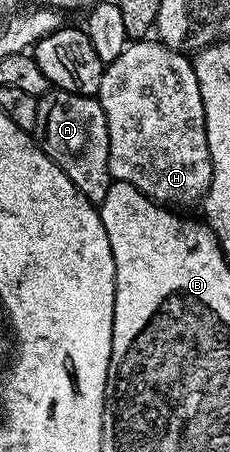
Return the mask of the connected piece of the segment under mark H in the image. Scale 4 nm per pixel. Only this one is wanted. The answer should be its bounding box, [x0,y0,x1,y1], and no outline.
[96,37,212,209]

